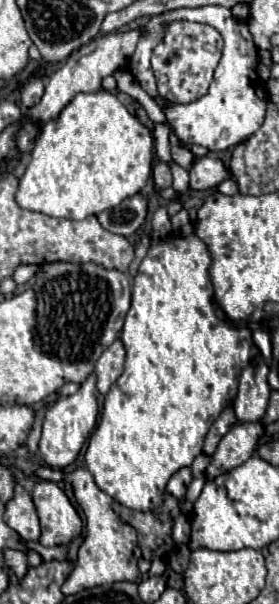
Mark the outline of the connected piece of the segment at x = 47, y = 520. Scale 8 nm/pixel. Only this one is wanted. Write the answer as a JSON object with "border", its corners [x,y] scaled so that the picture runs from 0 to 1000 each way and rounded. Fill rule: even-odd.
{"border":[[[136,796],[115,813],[115,829],[143,859],[143,899],[201,906],[251,899],[294,879],[294,859],[237,816],[179,796]]]}

